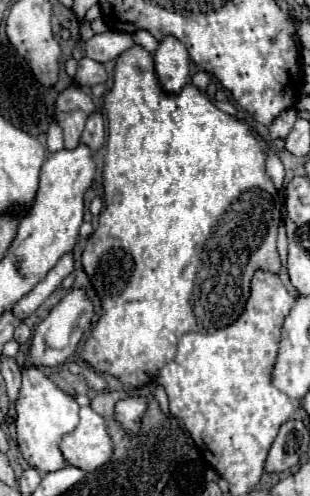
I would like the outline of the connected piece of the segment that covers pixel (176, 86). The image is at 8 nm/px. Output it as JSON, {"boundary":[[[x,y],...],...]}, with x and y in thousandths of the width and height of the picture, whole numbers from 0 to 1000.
{"boundary":[[[539,73],[513,89],[494,129],[500,153],[532,190],[577,190],[584,177],[610,165],[610,113],[571,77]]]}

